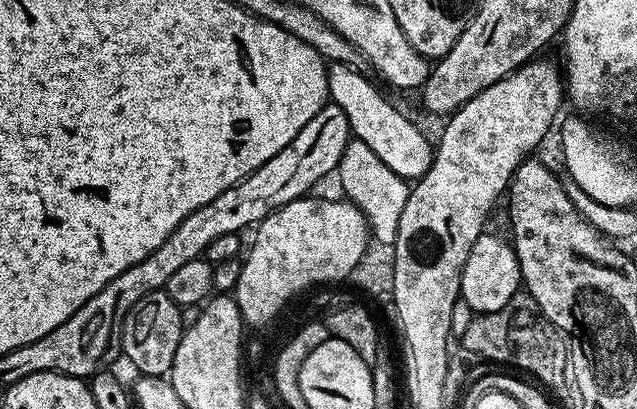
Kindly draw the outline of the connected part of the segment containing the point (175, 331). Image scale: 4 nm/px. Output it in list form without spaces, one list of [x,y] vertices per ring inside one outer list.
[[[164,290],[146,294],[141,300],[134,302],[134,306],[126,314],[124,325],[120,328],[120,346],[122,354],[130,358],[134,366],[138,366],[141,376],[167,377],[171,373],[174,354],[178,354],[178,342],[182,342],[184,337],[181,317],[180,305],[175,304]]]

